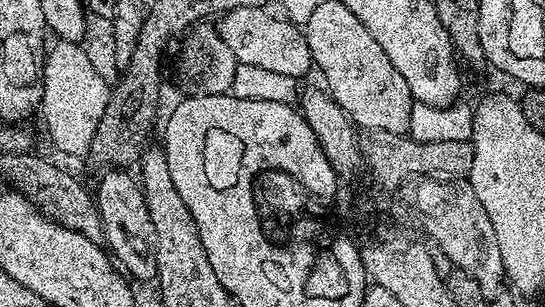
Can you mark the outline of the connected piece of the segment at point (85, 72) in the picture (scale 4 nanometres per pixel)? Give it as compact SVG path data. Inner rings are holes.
M65 39L53 42L47 48L42 64L42 90L40 93L39 114L44 114L44 127L52 138L52 143L64 155L87 156L91 149L91 139L98 128L99 119L106 110L110 83L98 75L90 63L85 48L80 43Z

